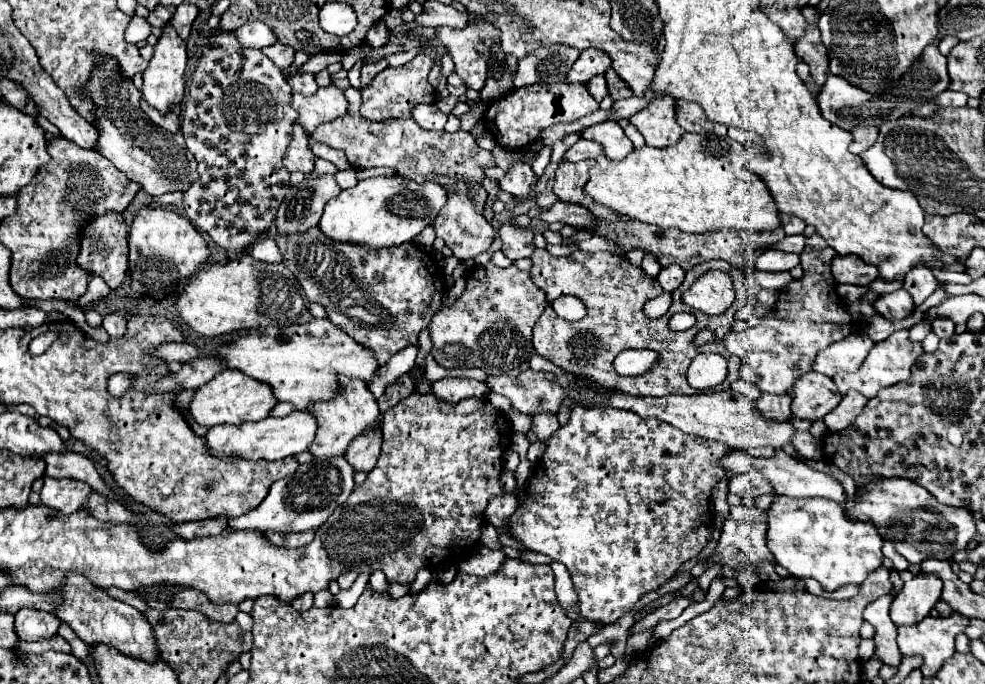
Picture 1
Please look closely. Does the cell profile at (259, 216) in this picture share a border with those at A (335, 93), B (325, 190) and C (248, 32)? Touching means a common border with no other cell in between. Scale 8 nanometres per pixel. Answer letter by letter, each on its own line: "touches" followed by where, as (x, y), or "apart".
A: touches (293, 108)
B: touches (279, 206)
C: touches (244, 45)

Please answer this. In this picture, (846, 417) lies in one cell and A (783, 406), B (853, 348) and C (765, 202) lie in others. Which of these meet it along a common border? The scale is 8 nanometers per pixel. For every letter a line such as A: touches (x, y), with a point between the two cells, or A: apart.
A: apart
B: apart
C: apart

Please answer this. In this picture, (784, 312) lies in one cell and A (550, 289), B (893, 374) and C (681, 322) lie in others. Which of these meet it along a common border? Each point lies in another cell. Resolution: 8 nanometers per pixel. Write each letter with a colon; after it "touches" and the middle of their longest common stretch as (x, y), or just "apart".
A: touches (733, 353)
B: apart
C: apart

